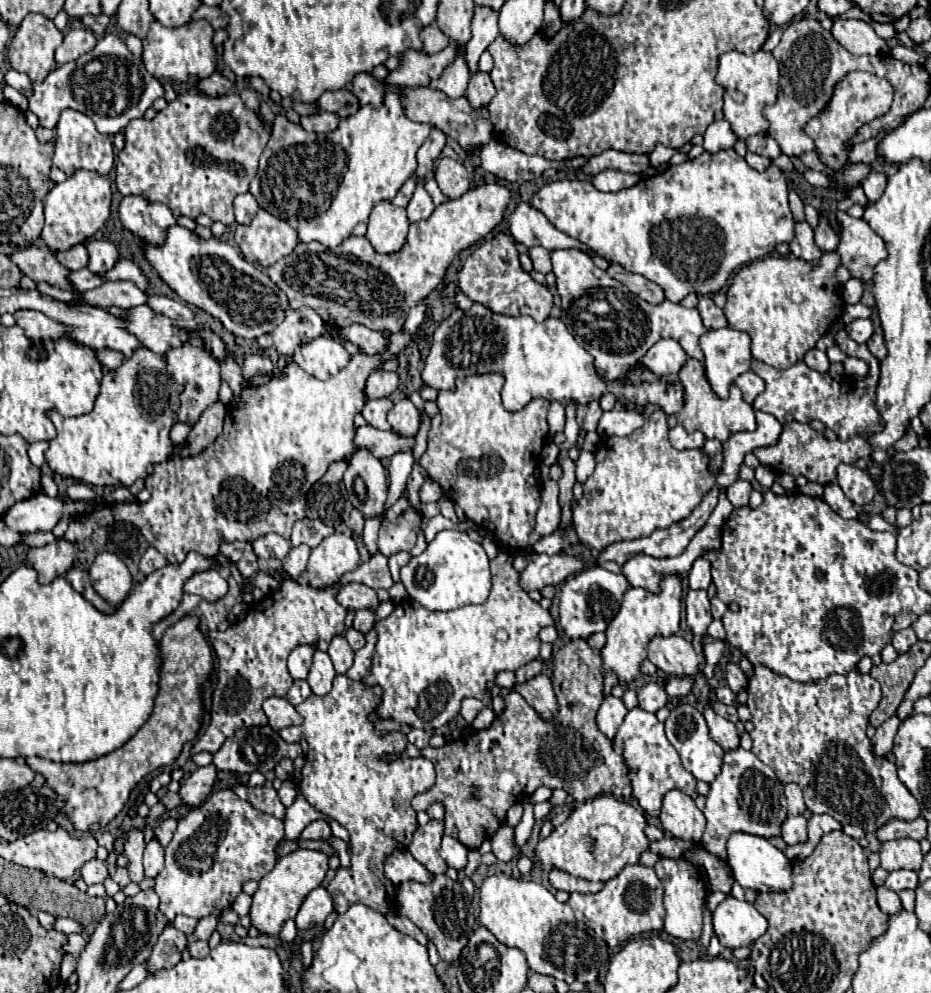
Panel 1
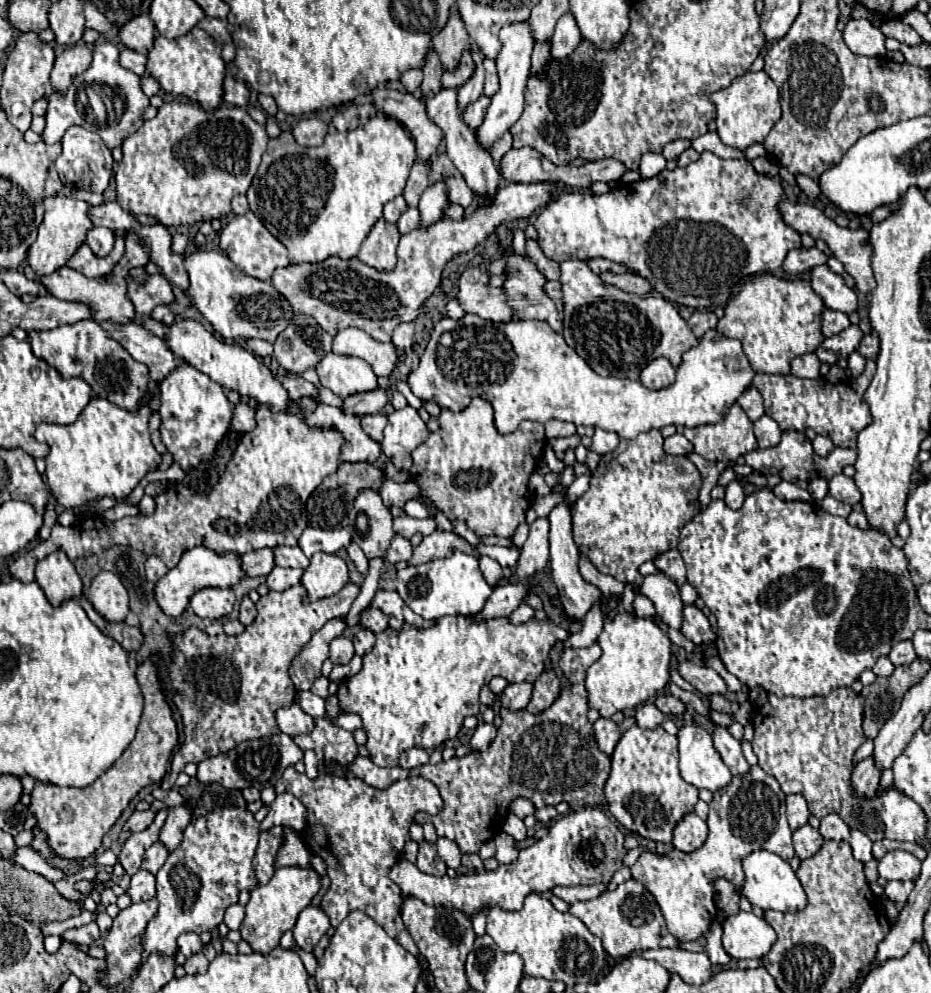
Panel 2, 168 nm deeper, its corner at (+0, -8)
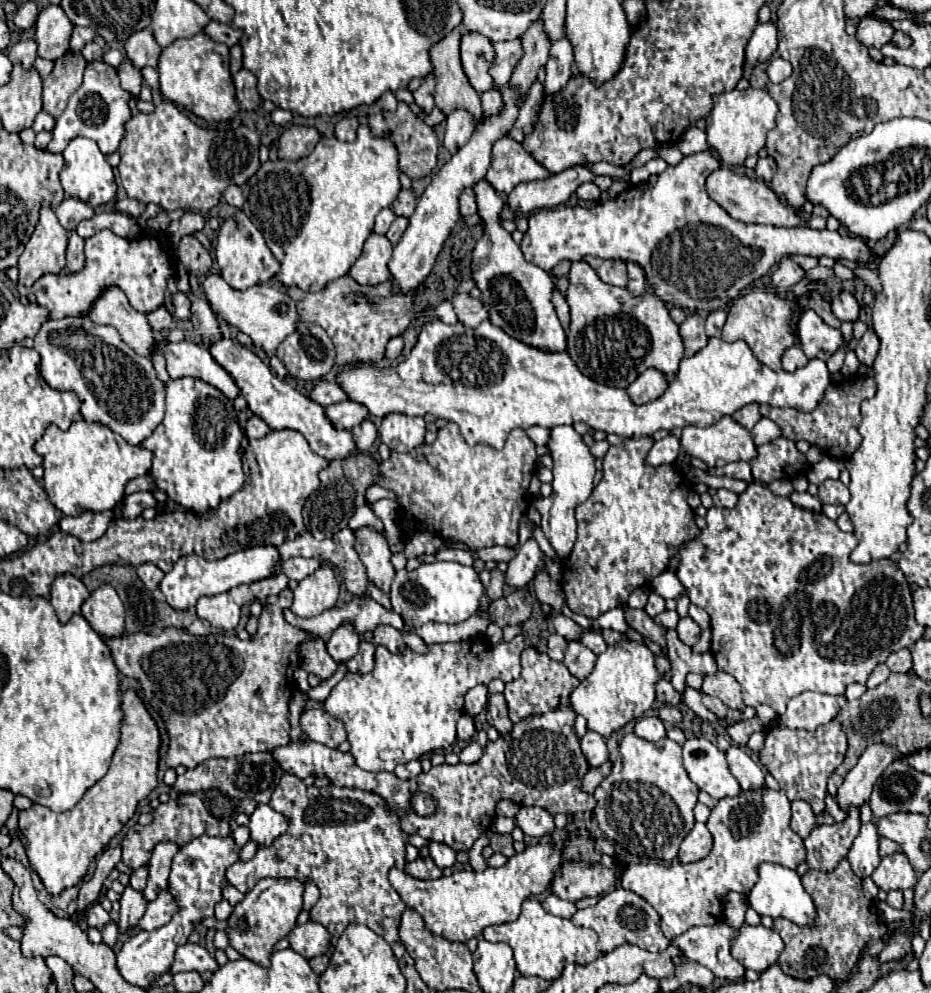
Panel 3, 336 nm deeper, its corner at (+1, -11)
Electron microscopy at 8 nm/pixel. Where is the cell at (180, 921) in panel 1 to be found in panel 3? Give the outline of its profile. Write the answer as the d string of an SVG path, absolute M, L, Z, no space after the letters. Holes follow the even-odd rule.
M184 944L176 950L176 960L172 964L172 974L176 972L190 972L190 970L198 970L198 972L206 972L206 970L218 970L216 960L208 954L208 950L200 944Z

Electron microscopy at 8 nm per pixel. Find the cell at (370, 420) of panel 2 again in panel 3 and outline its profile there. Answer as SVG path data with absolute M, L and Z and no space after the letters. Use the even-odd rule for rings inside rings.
M368 418L364 422L360 422L358 426L354 426L352 432L354 432L354 438L356 438L358 450L362 450L362 452L368 452L368 448L378 438L378 426L372 420L368 420Z

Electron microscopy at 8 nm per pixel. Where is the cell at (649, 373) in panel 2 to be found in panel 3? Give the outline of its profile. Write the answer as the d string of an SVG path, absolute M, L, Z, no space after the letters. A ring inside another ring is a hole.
M648 368L628 386L628 396L634 400L634 404L646 404L662 396L666 388L668 388L666 376L656 368Z

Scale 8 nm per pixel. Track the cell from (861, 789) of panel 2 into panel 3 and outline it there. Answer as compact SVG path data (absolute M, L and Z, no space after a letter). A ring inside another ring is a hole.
M850 806L844 822L832 826L816 826L804 840L806 864L814 870L834 870L836 864L846 858L854 838L860 830L860 808Z

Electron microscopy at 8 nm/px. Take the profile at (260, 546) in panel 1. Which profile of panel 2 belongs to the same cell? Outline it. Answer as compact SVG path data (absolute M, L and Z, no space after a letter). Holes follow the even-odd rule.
M275 547L275 565L279 567L309 567L309 559L303 555L303 551L299 547Z

